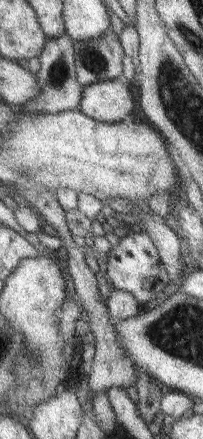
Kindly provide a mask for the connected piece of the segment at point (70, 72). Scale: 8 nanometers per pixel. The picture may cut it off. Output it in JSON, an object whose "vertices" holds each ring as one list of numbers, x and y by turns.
{"vertices":[[65,33,58,37,51,37,45,43,40,56,41,68,36,79,40,86,40,94,27,104,17,105,20,113,51,113,70,111,81,108,82,89,75,70,74,40]]}

